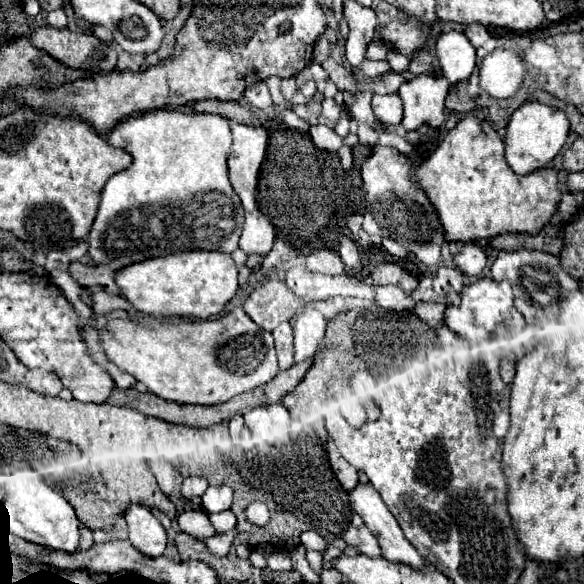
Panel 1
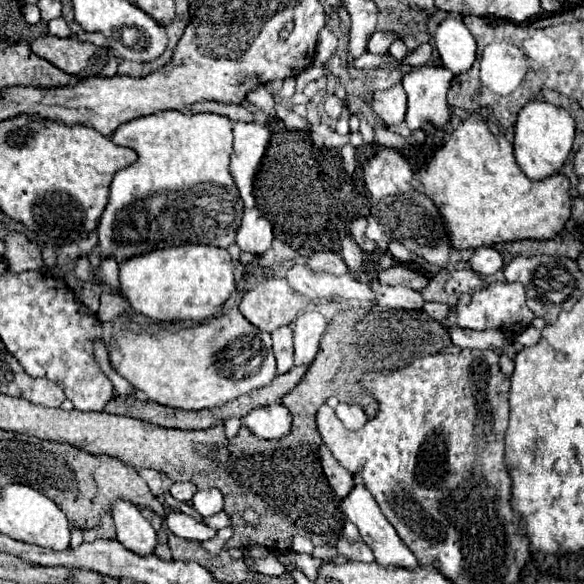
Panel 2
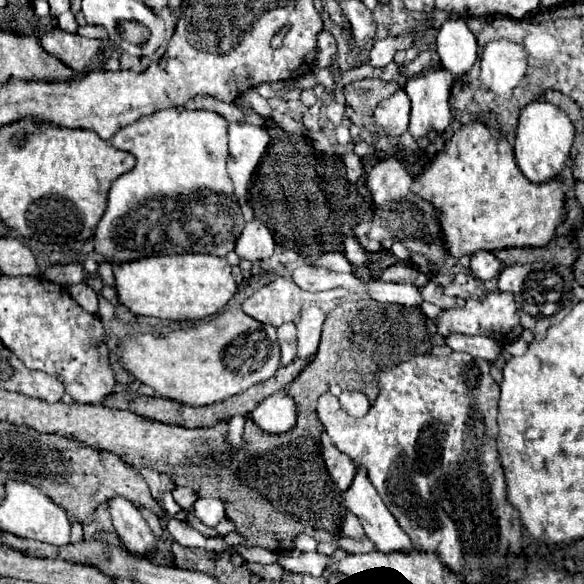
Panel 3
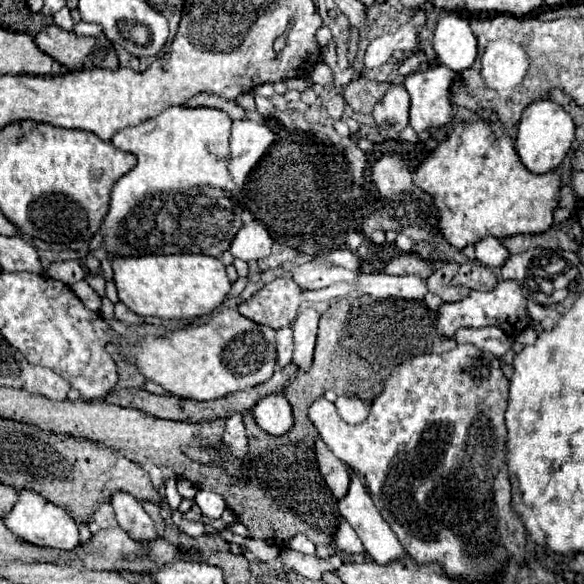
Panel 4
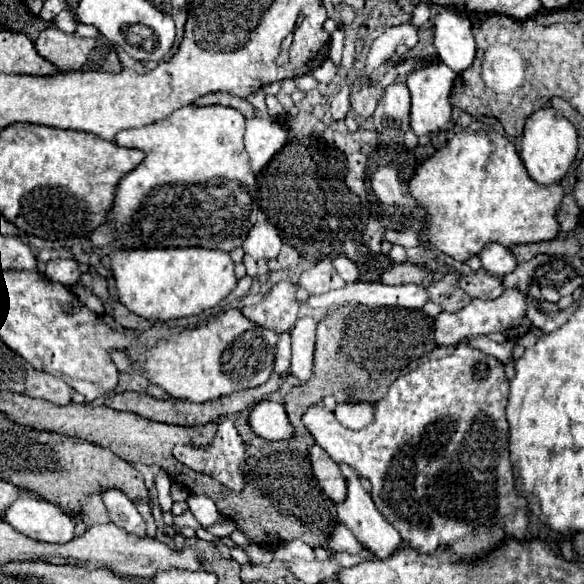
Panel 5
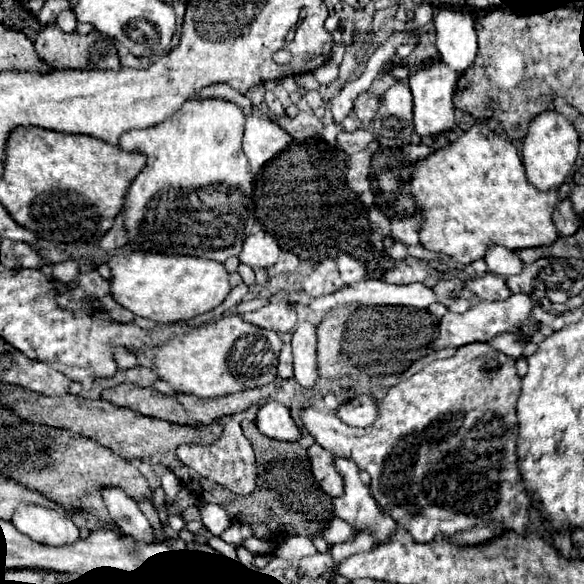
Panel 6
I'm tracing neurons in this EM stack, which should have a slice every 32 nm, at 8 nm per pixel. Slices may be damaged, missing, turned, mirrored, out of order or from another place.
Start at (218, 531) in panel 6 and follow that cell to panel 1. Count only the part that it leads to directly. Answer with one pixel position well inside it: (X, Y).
(215, 500)

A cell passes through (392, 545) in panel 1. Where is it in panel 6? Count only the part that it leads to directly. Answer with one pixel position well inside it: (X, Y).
(357, 507)

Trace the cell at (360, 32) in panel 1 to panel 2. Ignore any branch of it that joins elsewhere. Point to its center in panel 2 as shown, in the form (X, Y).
(364, 14)

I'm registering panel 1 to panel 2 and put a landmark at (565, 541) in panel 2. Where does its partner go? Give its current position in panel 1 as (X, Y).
(563, 544)

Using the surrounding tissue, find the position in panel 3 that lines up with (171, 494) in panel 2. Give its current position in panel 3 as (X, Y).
(173, 498)

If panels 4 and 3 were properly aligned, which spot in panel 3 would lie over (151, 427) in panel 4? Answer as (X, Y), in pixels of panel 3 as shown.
(148, 431)

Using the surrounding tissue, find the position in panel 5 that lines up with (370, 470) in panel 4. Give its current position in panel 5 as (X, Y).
(371, 473)

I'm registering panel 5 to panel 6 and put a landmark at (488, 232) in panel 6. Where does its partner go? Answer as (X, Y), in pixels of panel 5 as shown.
(487, 229)

